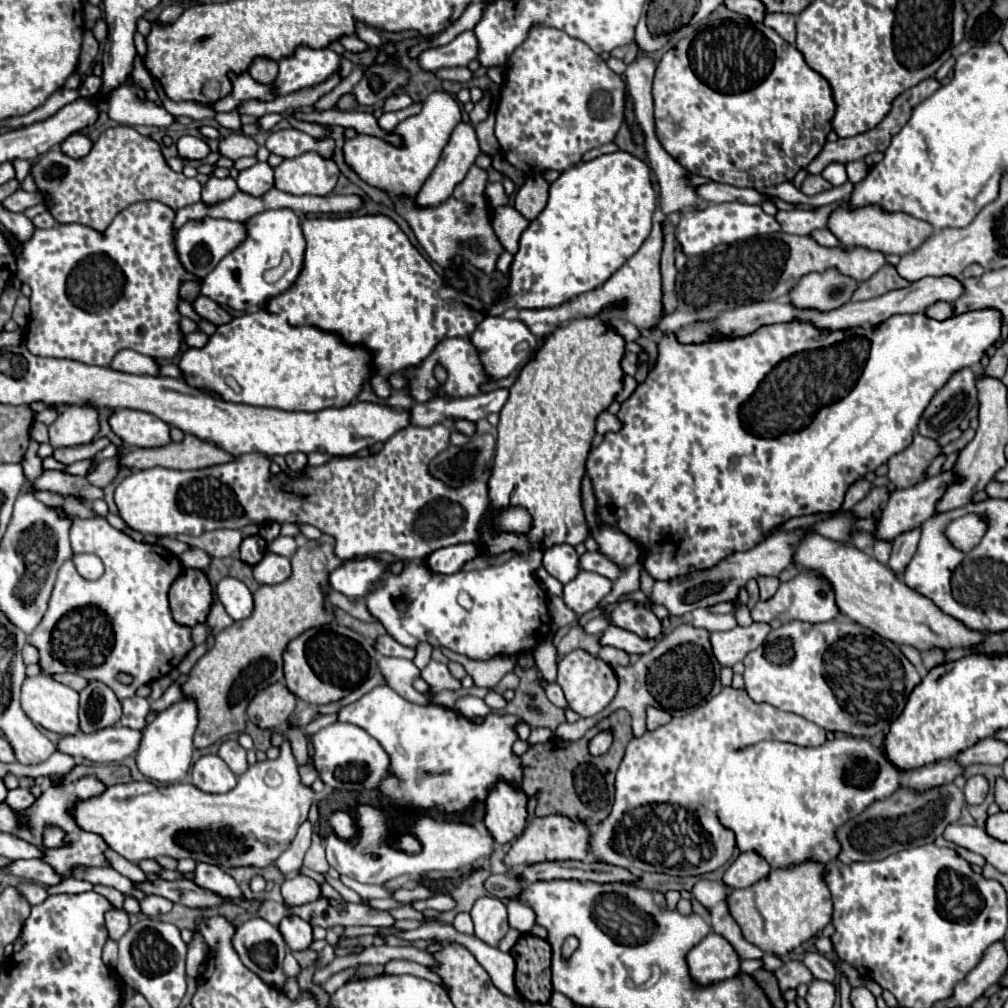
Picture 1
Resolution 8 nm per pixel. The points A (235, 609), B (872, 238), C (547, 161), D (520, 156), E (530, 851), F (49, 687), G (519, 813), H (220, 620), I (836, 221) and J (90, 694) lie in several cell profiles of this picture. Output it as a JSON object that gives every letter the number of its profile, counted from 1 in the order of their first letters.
{"A":1,"B":2,"C":3,"D":3,"E":4,"F":5,"G":6,"H":7,"I":2,"J":8}

